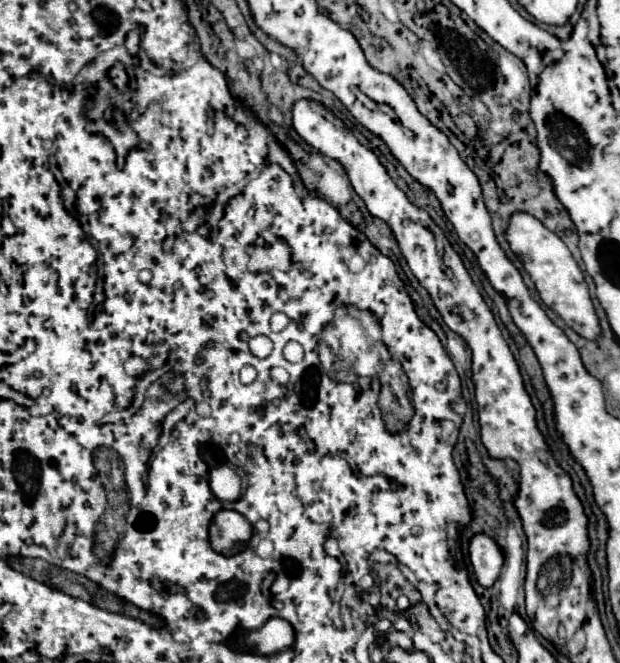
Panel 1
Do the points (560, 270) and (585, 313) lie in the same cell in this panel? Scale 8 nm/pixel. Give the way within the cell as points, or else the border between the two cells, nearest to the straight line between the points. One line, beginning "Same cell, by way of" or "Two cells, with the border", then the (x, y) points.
Same cell, by way of (574, 292)

